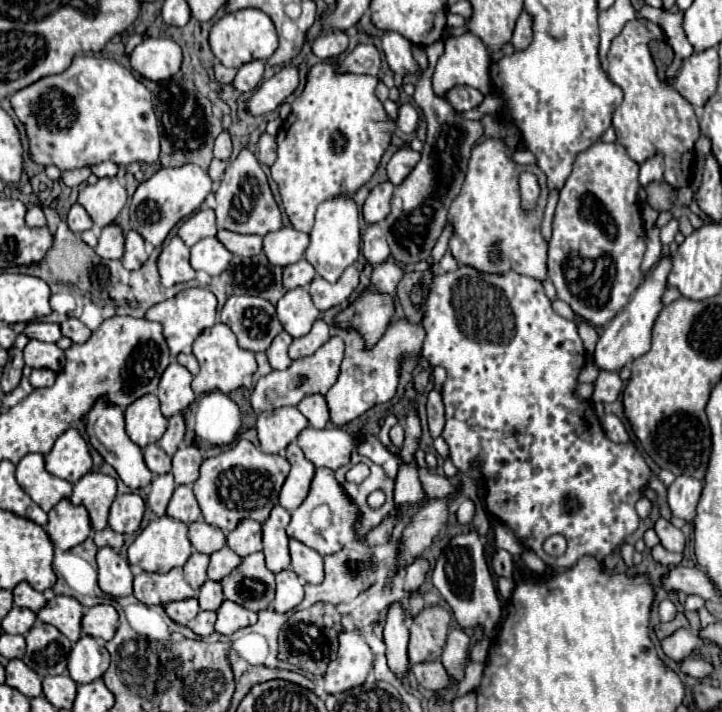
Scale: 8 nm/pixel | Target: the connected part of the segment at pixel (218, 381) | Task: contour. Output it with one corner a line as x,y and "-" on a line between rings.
215,324
213,328
205,330
193,344
193,354
199,360
199,374
193,378
191,388
193,392
205,394
205,392
213,392
213,390
221,390
221,392
231,392
237,390
239,386
243,386
243,378
253,374
257,370
257,362
255,362
255,354
249,350
239,348
235,334
231,332
229,326
225,324

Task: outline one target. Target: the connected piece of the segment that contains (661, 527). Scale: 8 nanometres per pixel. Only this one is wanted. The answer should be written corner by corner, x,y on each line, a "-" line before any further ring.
659,518
655,524
655,532
661,538
661,544
671,552
683,552
685,536
679,528
673,528
665,518

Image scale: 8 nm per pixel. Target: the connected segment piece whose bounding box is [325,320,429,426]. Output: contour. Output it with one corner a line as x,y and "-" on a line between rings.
397,320
397,322
389,324
385,334
381,336
381,340
377,340
377,344
369,350
365,348
365,340
357,330
343,332
345,358
343,358
341,372
339,372
335,386
325,396
327,404
329,404
329,412
331,412
331,422
335,426
343,426
343,424
355,420
357,416
361,416
363,412
371,410
375,404
389,402
395,396
397,386
399,386
399,370
401,370
403,354
411,354
413,358
417,358
417,364
427,370
429,362
421,356
423,338
425,338
423,326
411,324
409,320

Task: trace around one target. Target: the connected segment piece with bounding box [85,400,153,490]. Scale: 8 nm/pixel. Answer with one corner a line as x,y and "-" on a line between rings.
97,400
95,406
87,412
85,420
87,420
87,434
91,438
93,448
97,448
97,452
105,458
105,462
109,462
117,470
123,484
133,490
149,486
153,480
153,474
143,462
143,450
125,432
123,410
119,406
109,406
107,400

